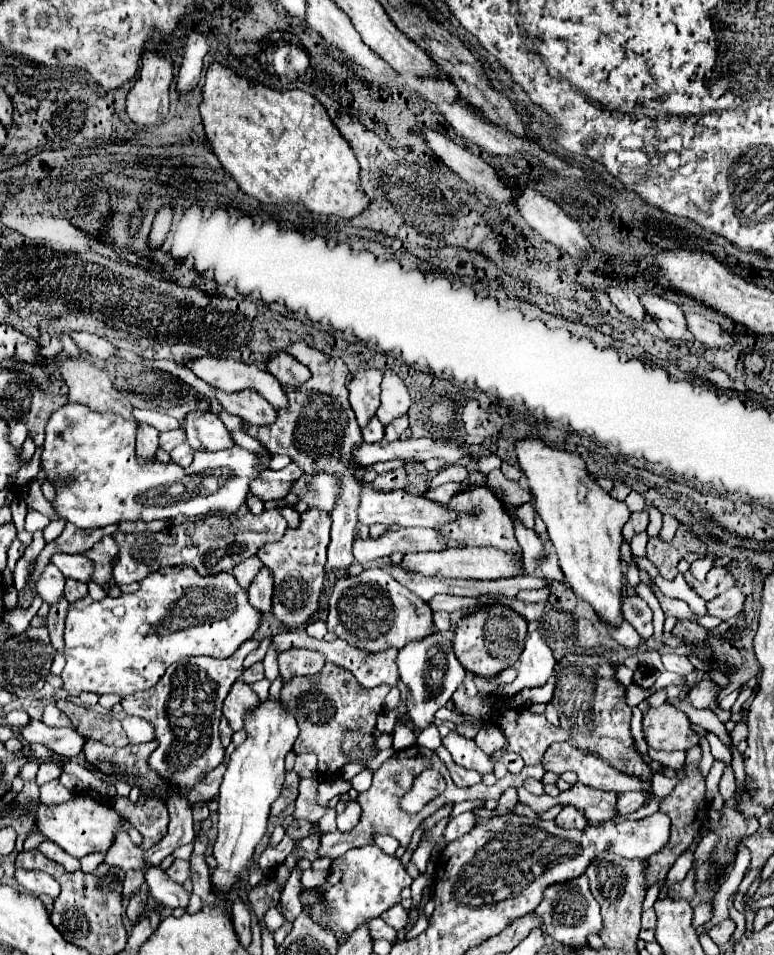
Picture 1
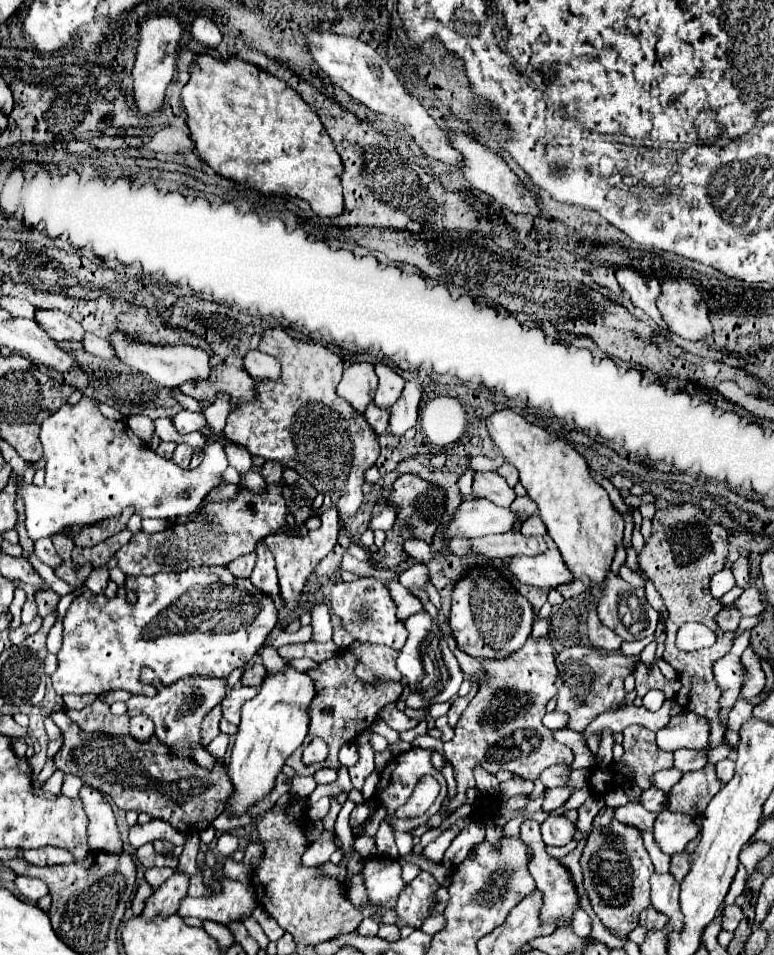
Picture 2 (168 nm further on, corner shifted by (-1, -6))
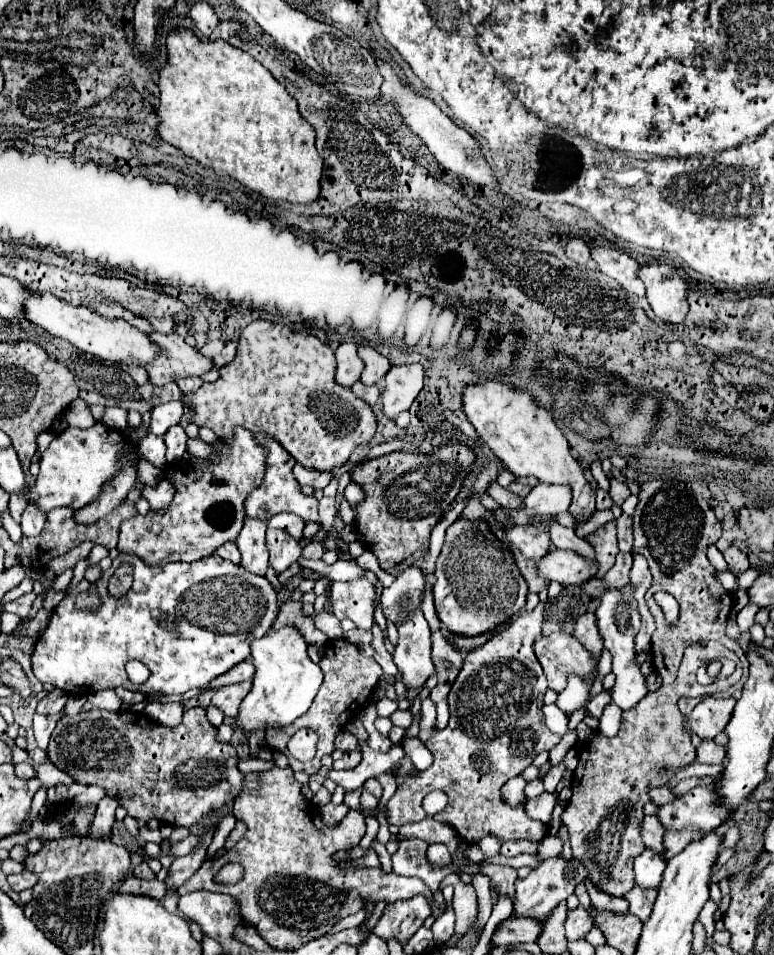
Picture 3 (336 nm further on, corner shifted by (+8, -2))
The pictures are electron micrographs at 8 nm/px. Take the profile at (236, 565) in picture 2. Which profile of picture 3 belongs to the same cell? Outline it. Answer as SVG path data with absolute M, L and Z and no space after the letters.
M224 543L222 547L218 547L216 555L220 555L222 559L232 561L232 563L236 563L236 565L240 563L240 555L238 555L238 547L236 547L236 543Z

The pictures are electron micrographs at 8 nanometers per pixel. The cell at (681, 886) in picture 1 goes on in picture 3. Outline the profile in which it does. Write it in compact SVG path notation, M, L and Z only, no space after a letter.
M684 829L684 831L666 831L664 835L664 847L666 847L666 855L668 859L680 851L684 851L684 847L688 843L692 843L694 839L702 839L702 831L698 829Z

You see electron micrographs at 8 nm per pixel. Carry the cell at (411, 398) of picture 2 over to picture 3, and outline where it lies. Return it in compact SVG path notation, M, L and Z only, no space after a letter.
M420 363L410 365L392 365L386 373L386 389L382 393L384 413L394 419L400 411L410 409L412 401L422 391L422 377L424 369Z

